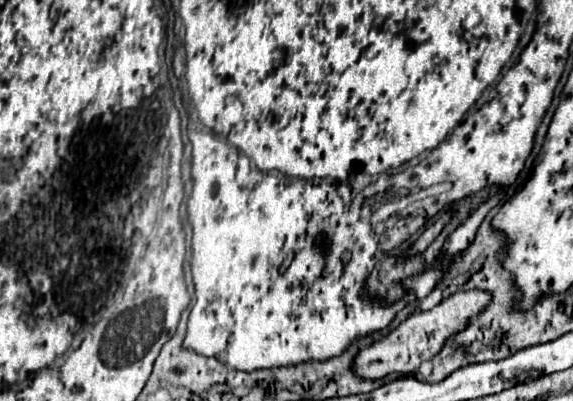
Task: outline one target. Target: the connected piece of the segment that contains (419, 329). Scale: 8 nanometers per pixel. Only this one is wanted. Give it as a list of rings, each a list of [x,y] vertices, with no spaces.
[[[469,290],[469,292],[457,292],[449,298],[445,298],[439,306],[435,306],[433,310],[427,312],[413,312],[405,322],[401,322],[395,330],[391,330],[385,338],[373,342],[371,346],[365,346],[363,350],[359,350],[353,358],[353,372],[355,376],[363,378],[363,380],[381,380],[387,374],[411,374],[419,368],[419,364],[423,360],[433,358],[445,344],[445,340],[463,330],[467,320],[475,314],[479,314],[487,304],[489,304],[491,296],[487,292],[481,290]]]

